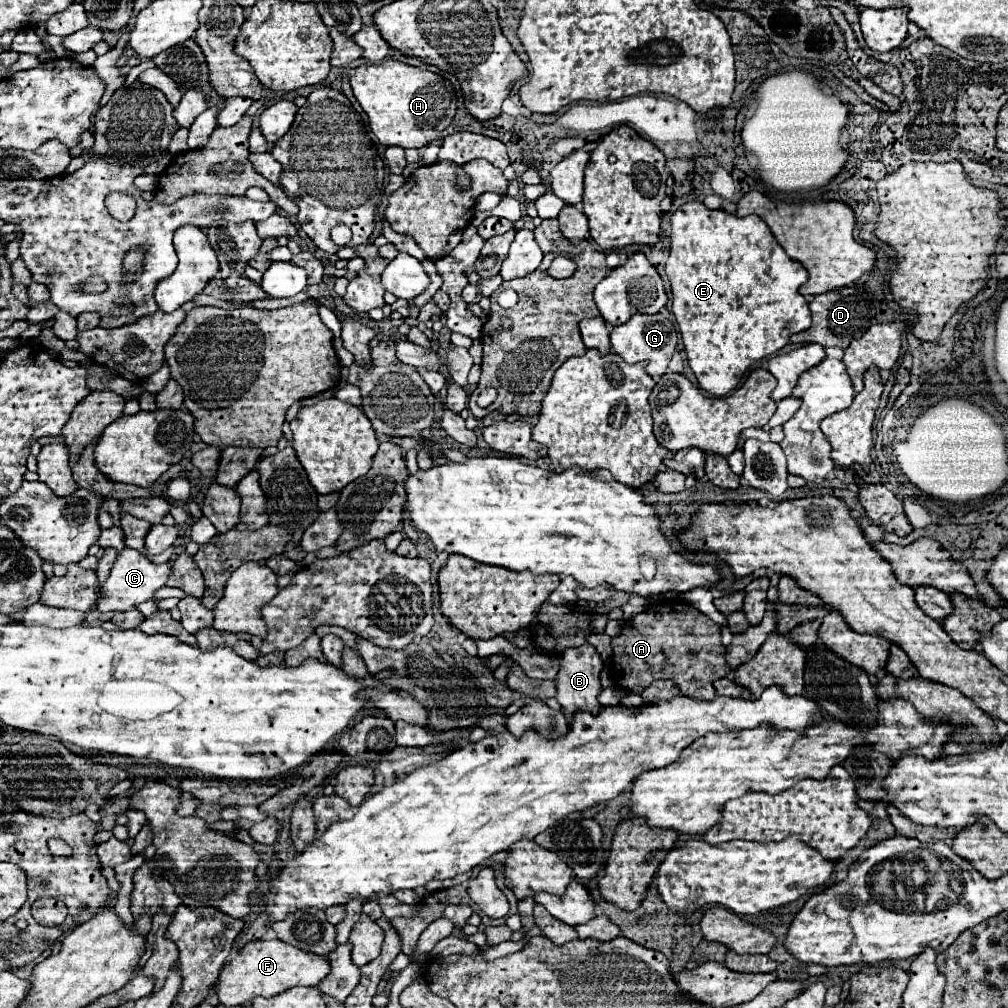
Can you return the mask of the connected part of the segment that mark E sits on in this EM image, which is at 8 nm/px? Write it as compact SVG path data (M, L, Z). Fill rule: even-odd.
M688 201L672 215L670 257L666 261L666 275L670 279L678 329L700 387L714 397L728 395L738 387L748 367L782 349L790 335L810 327L810 309L806 299L798 293L800 285L808 281L808 271L802 263L790 259L776 243L772 231L758 215L736 217L724 209L708 209L702 201Z

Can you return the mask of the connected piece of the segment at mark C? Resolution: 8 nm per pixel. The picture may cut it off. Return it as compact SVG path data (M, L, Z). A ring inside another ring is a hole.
M124 549L118 553L118 559L110 571L110 577L100 587L100 599L98 609L100 611L128 611L134 609L138 603L144 603L154 597L158 589L166 585L166 581L172 577L172 563L152 563L144 553L138 553L134 549Z

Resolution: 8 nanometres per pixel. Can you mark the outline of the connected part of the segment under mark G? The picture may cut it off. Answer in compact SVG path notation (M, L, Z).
M636 313L634 317L630 317L630 321L626 321L624 325L616 325L612 329L610 341L612 341L612 349L626 363L648 361L647 373L652 377L660 377L668 371L670 357L672 357L672 353L676 351L676 345L678 345L678 333L676 333L676 325L662 313L654 313L654 315Z

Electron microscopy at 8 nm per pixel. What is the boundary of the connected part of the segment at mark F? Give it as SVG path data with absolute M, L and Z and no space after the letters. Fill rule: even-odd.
M258 939L244 945L244 949L222 967L216 991L218 999L224 1007L232 1005L244 1005L252 1001L254 997L274 997L278 993L284 993L284 989L292 989L298 985L316 987L326 975L330 973L330 965L326 957L318 957L316 953L306 953L302 949L296 949L280 939Z

